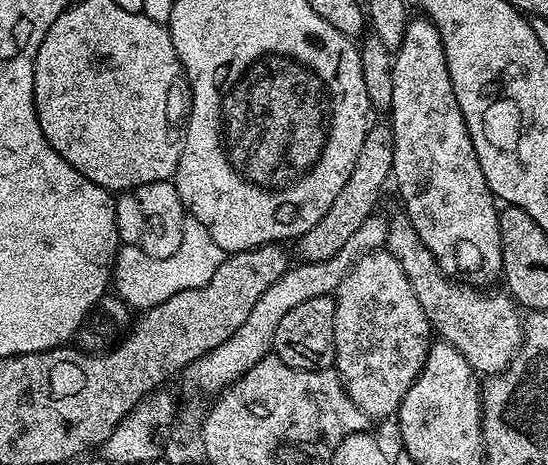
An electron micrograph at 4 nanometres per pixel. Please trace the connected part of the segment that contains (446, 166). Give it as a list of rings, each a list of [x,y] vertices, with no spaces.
[[[412,16],[407,23],[405,39],[401,39],[401,47],[394,50],[393,56],[393,103],[389,110],[389,124],[395,143],[391,146],[391,171],[393,185],[395,183],[403,196],[402,208],[413,223],[421,243],[433,251],[443,273],[472,287],[494,286],[491,284],[495,280],[498,282],[503,272],[499,230],[501,209],[495,194],[487,186],[477,151],[473,147],[473,139],[461,115],[461,107],[457,107],[457,95],[453,95],[445,47],[435,24],[425,16]]]

